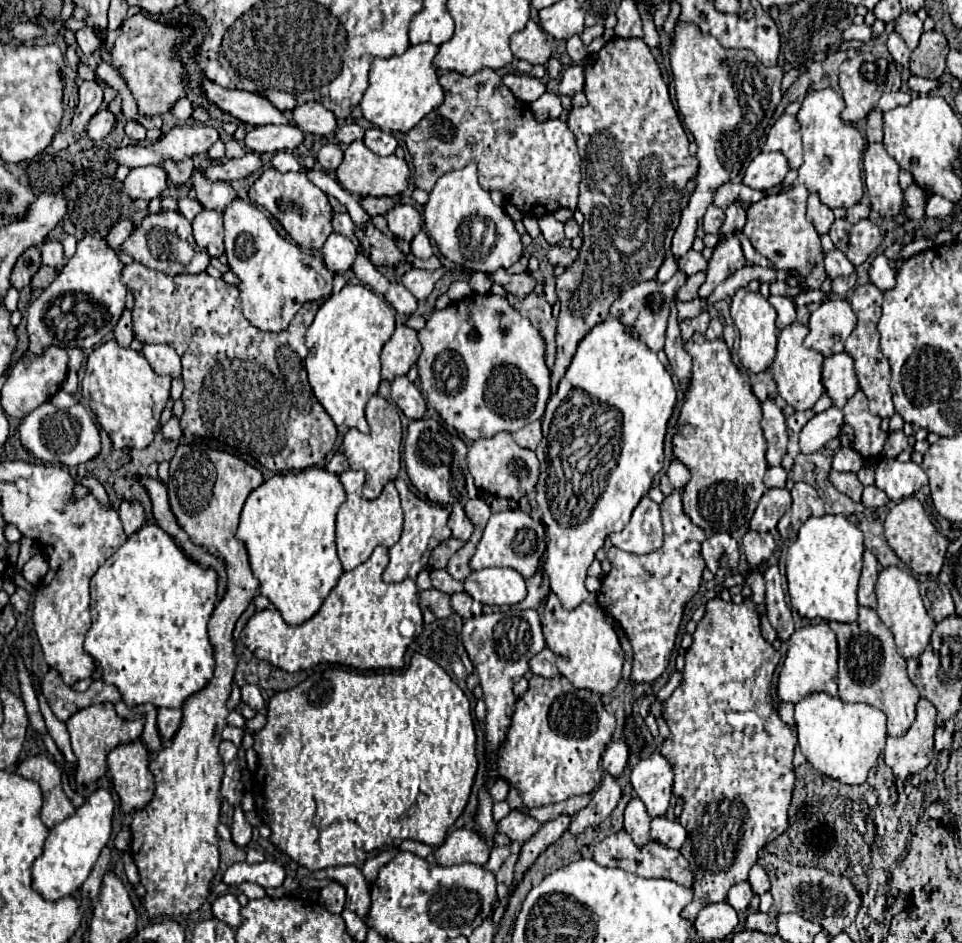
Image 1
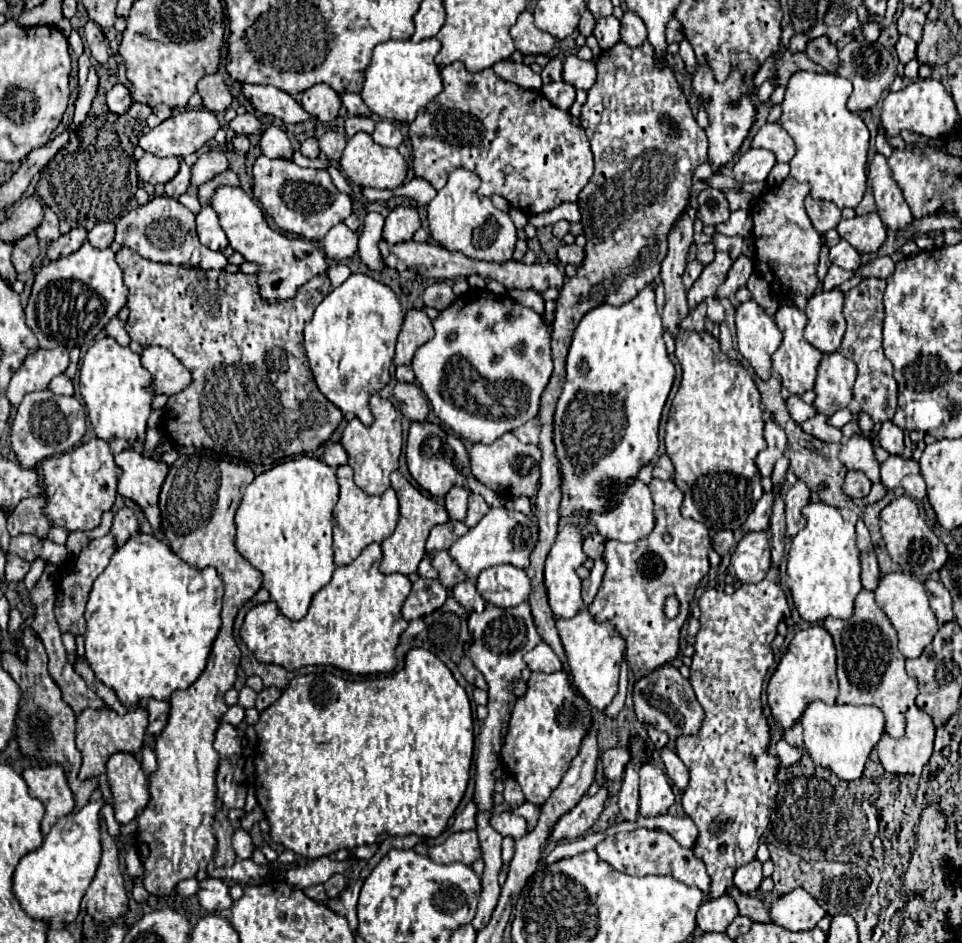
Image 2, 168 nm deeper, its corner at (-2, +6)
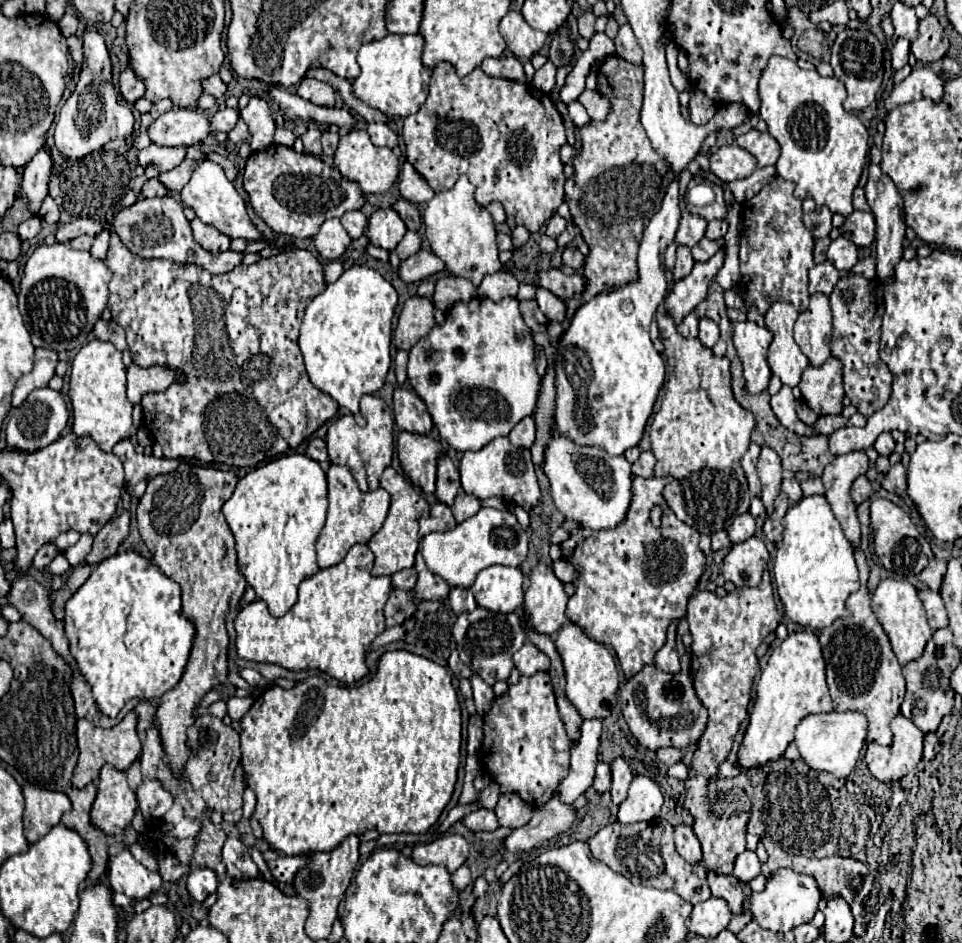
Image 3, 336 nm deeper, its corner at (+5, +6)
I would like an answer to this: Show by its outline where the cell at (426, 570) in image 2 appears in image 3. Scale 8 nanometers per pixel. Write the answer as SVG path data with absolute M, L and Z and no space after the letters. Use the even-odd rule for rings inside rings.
M405 568L401 572L395 572L391 576L391 586L397 590L413 590L417 582L417 570L415 568Z

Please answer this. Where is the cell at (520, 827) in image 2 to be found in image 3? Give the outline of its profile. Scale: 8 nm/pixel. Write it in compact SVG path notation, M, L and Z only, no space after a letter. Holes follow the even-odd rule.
M479 808L479 810L463 816L463 826L473 832L483 832L483 830L495 830L499 826L499 822L497 822L497 816L493 810Z

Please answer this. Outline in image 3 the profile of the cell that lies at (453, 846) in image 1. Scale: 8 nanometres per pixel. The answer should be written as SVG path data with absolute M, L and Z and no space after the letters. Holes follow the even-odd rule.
M445 834L433 842L419 844L413 848L411 860L421 866L441 864L447 872L455 872L469 856L469 844L459 834Z

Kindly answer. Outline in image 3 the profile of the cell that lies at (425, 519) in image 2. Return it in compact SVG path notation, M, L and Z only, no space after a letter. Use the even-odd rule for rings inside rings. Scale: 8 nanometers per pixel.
M391 466L385 468L385 472L381 474L381 488L385 488L391 494L391 514L395 512L395 518L387 518L385 524L379 530L379 540L375 544L371 544L369 540L369 548L377 554L375 564L373 564L373 576L391 576L403 568L411 568L413 560L415 560L415 552L419 546L419 518L429 514L429 504L427 500L413 488L413 484L399 476Z

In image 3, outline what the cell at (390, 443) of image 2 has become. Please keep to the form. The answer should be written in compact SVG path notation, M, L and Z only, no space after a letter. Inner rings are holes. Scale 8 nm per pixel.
M367 394L361 398L361 414L367 420L367 424L361 428L357 426L353 414L347 414L339 420L335 420L327 430L327 452L329 462L349 466L351 474L359 482L361 492L373 492L379 488L379 476L387 466L391 466L391 456L394 453L393 435L393 410L383 402L383 398Z

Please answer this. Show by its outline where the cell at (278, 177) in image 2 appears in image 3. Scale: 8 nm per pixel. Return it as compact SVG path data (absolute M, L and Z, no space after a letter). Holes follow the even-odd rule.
M271 144L247 158L243 186L253 210L263 222L273 232L293 238L311 238L327 218L341 218L345 212L359 210L367 202L361 188L341 176L335 166L325 164L319 156L299 154L281 144Z

